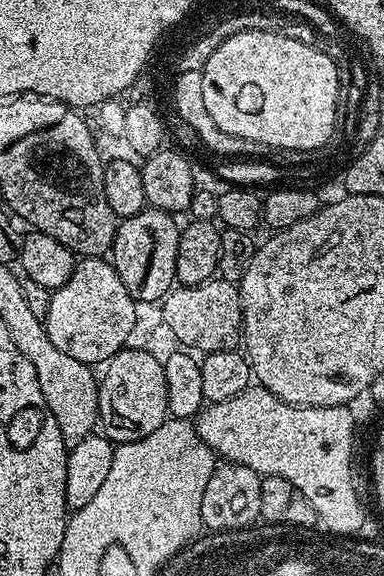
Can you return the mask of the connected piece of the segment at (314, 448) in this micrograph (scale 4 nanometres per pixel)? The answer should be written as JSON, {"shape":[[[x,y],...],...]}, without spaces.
{"shape":[[[261,387],[245,389],[227,401],[207,404],[196,418],[200,439],[215,455],[222,453],[227,462],[252,467],[262,477],[287,477],[312,503],[319,522],[334,532],[334,535],[358,535],[367,524],[367,510],[362,509],[358,489],[354,486],[354,417],[344,405],[332,407],[304,407],[289,405]]]}

